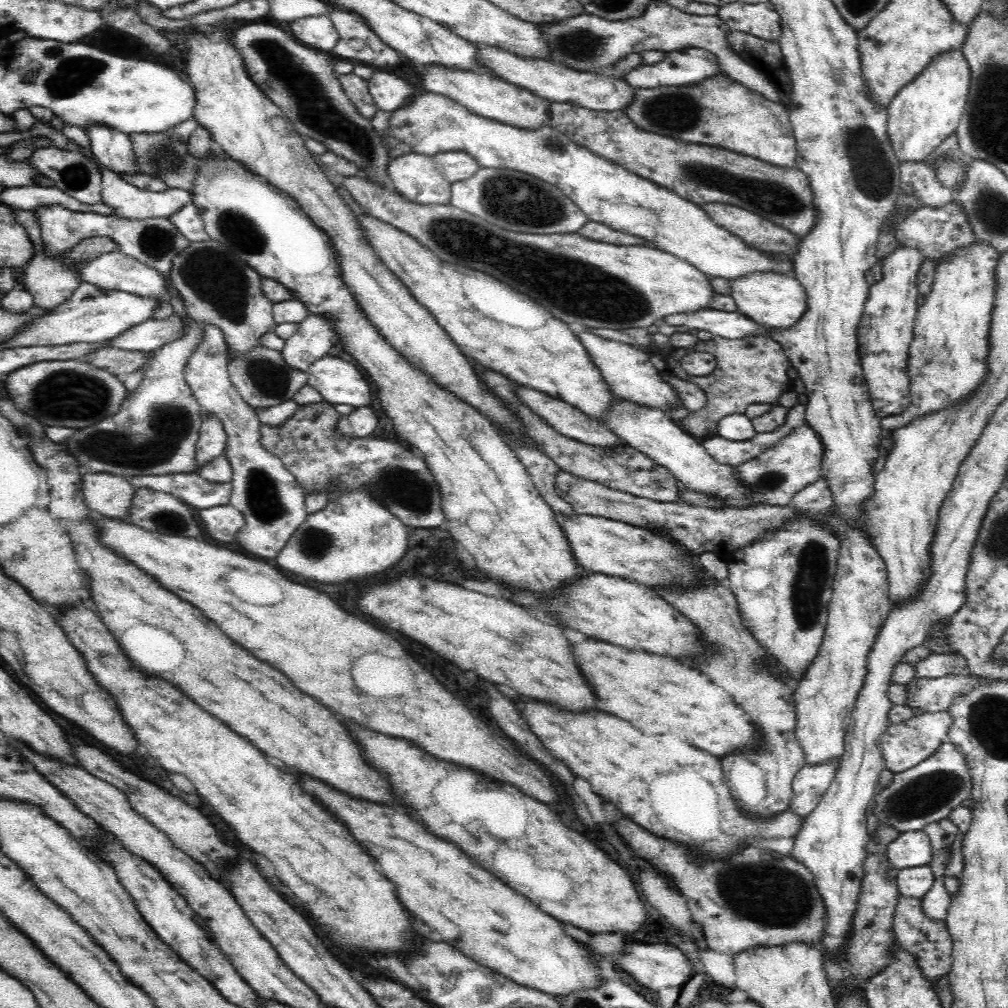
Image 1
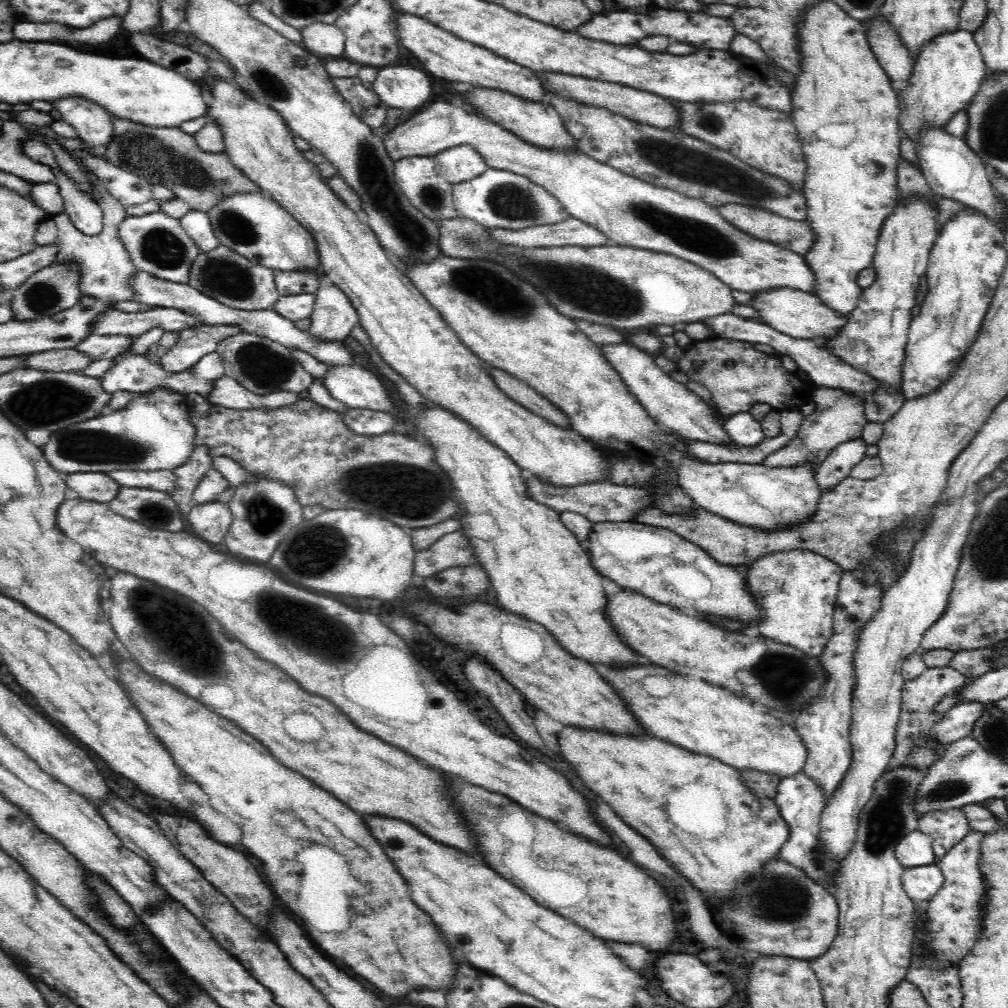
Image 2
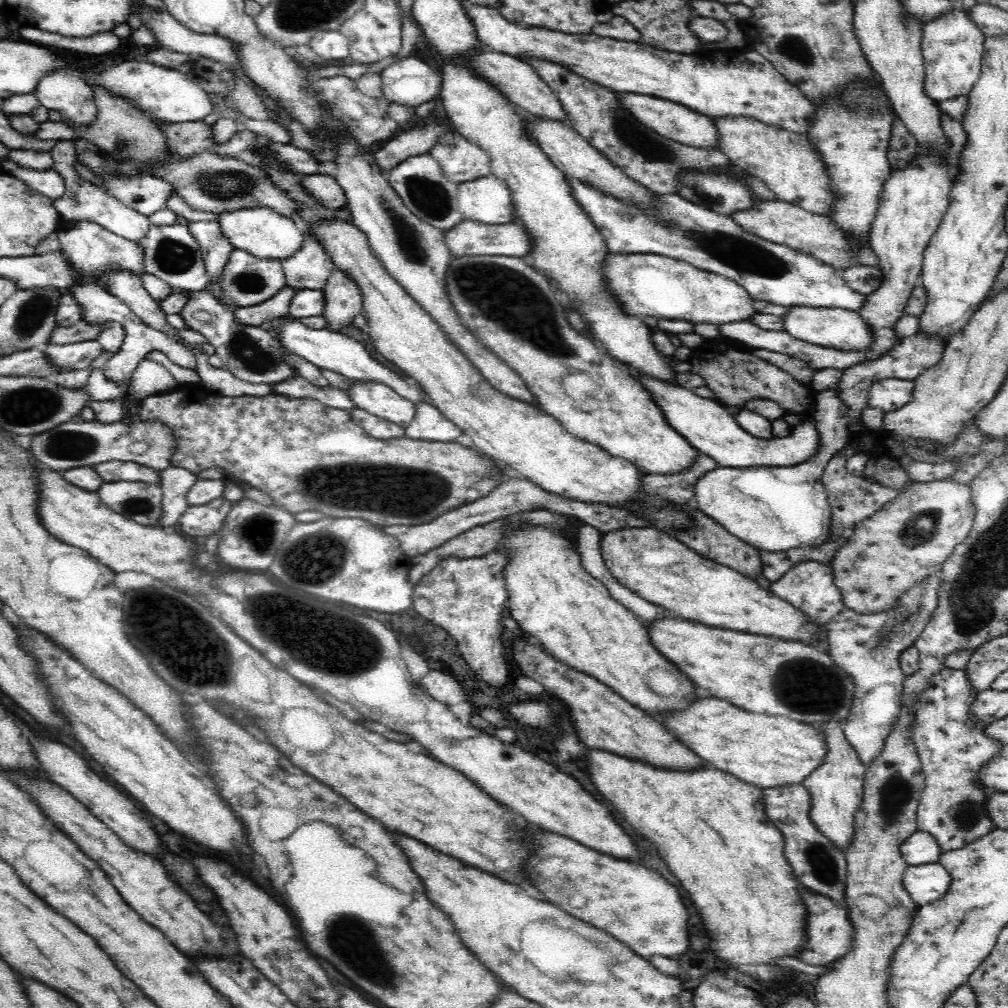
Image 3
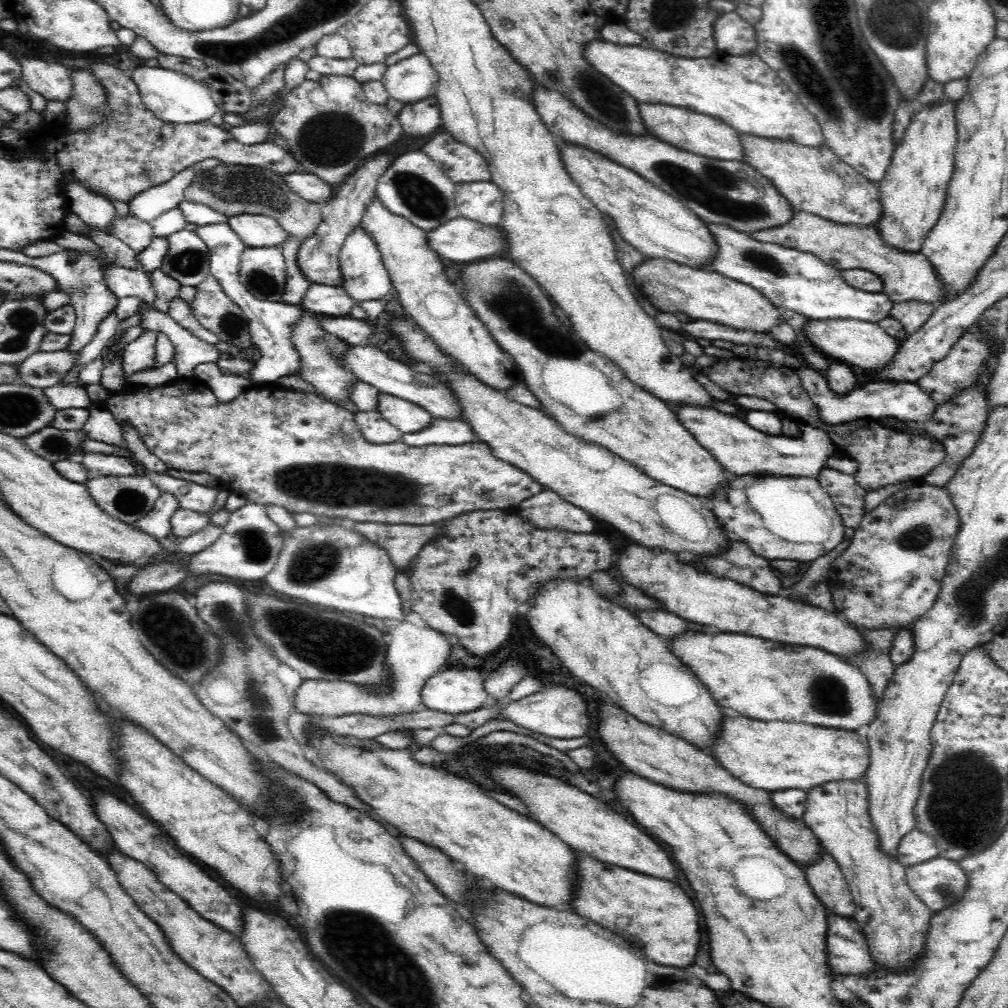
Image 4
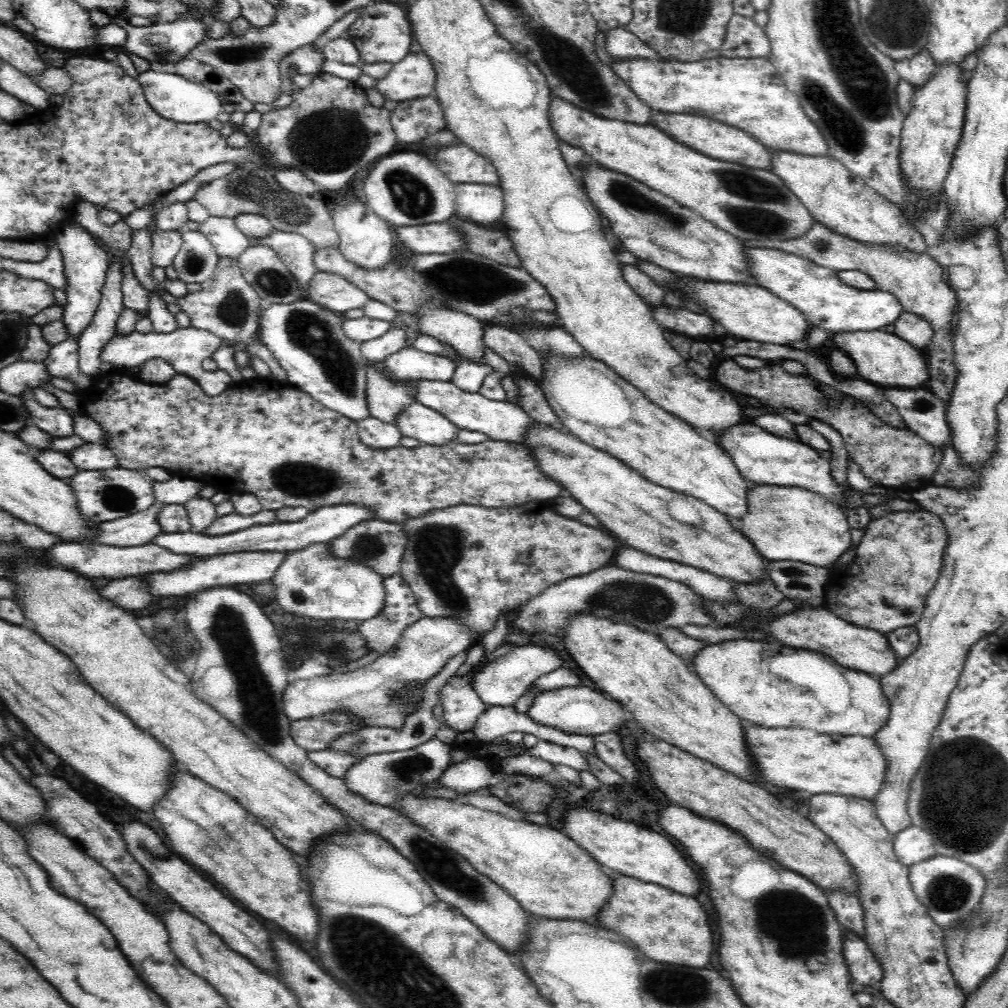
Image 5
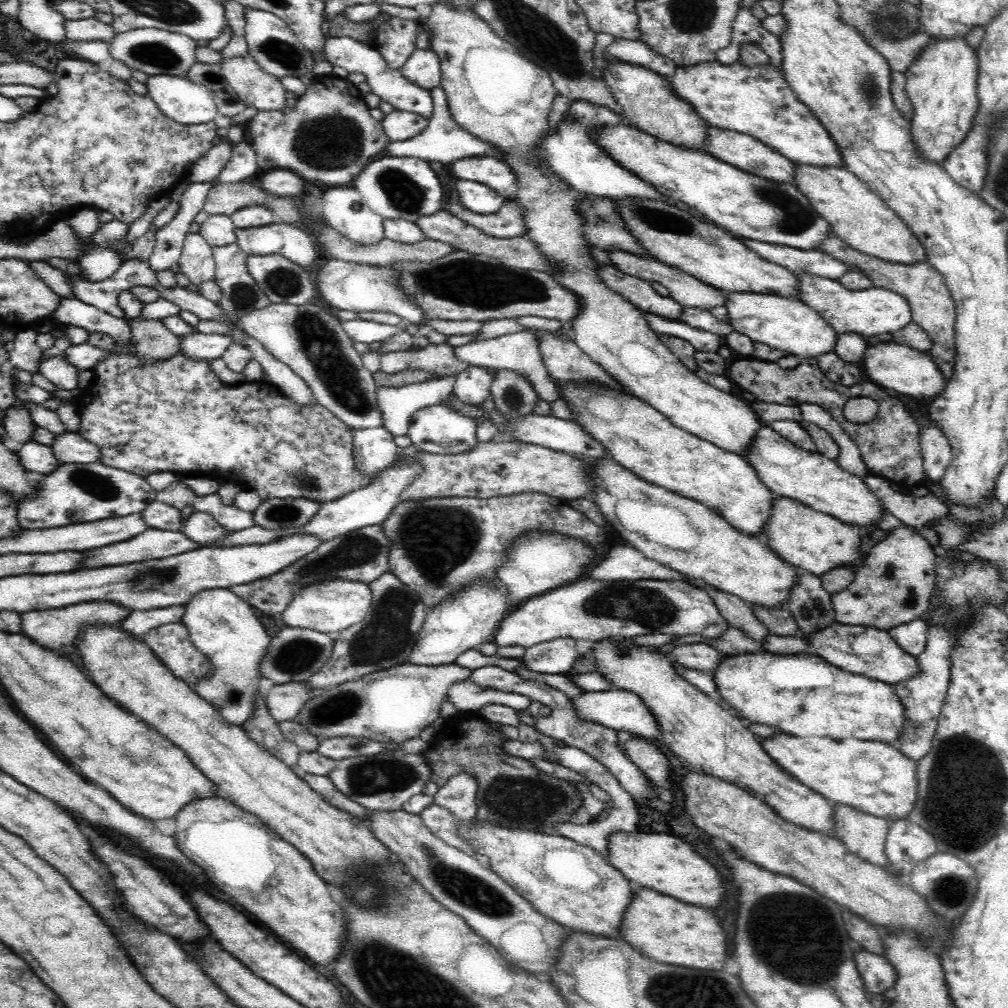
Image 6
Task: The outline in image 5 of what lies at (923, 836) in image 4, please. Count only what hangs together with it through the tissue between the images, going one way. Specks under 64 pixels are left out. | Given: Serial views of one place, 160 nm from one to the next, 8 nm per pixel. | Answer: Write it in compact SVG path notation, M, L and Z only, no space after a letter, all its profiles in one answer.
M910 825L894 834L893 851L904 866L912 866L936 855L932 837L919 826Z

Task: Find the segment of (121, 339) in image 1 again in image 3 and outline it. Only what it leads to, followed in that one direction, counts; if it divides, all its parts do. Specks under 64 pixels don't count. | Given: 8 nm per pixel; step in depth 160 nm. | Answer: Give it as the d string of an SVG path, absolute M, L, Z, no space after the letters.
M96 339L63 345L45 343L41 349L58 373L88 369L90 362L103 351Z

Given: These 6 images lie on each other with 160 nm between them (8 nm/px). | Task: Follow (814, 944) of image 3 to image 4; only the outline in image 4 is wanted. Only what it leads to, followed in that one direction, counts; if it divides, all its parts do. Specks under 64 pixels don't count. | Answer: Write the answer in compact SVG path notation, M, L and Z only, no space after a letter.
M830 914L826 945L828 945L826 946L828 949L827 961L834 974L858 976L874 972L876 965L869 954L866 935L853 919Z

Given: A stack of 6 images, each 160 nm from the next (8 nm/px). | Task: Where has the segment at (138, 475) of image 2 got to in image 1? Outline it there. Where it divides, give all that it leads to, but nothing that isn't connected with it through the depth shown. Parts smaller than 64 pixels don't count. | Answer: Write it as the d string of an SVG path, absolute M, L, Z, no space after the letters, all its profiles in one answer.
M198 473L132 477L129 482L132 486L171 494L198 510L224 506L231 496L231 483L211 483L203 480Z

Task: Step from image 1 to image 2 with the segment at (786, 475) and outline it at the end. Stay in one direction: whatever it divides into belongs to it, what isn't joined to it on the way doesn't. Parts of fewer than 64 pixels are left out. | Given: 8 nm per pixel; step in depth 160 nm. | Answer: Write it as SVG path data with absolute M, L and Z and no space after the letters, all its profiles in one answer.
M813 387L812 403L816 405L813 414L806 416L796 438L790 440L785 448L769 454L762 462L766 467L798 467L803 462L812 462L812 465L821 465L826 456L836 446L860 439L864 428L868 424L865 418L864 395L846 391L842 387Z

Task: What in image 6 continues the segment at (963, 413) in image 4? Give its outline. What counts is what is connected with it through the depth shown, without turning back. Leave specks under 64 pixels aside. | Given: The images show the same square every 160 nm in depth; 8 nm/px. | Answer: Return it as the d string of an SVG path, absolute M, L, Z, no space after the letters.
M834 234L826 237L817 248L820 252L830 254L834 258L844 262L846 266L858 270L872 281L874 287L882 287L901 294L910 305L913 321L921 326L932 339L931 349L928 355L938 365L945 380L954 374L955 369L955 320L956 309L950 289L946 286L942 275L934 269L930 263L914 263L913 265L901 265L898 263L884 262L878 258L862 254L858 250L850 248L844 241Z

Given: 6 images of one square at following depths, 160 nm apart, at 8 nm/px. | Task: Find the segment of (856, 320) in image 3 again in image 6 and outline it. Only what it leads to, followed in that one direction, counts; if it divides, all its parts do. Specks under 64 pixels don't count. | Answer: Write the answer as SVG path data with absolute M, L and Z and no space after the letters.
M868 340L862 367L867 380L875 383L877 387L895 394L914 396L921 402L931 401L945 389L944 375L928 353L920 352L906 345L898 345L894 341L873 343L873 341Z

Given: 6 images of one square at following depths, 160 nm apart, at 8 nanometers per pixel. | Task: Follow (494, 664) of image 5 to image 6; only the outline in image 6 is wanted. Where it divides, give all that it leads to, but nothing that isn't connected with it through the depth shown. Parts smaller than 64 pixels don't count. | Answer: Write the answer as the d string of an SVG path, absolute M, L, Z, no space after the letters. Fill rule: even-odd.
M576 638L552 639L526 649L523 666L540 674L563 674L582 656L576 648ZM470 679L456 682L448 689L446 699L460 712L477 713L487 704L501 704L514 710L527 709L532 700L525 694L507 693L496 689L475 686Z

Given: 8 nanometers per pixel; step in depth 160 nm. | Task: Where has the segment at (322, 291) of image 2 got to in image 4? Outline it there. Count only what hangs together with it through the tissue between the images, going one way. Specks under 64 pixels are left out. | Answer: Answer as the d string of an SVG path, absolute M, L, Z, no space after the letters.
M361 222L354 226L354 230L343 241L339 252L339 261L343 276L342 286L356 304L364 302L364 300L378 300L390 292L392 279L384 264L382 254L372 236L363 229Z

